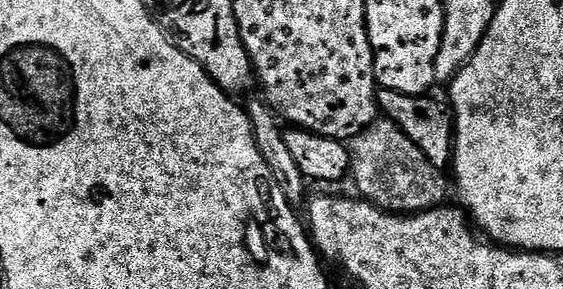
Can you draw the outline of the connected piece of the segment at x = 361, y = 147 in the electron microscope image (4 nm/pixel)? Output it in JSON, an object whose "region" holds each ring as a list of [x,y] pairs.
{"region":[[[377,119],[374,123],[370,123],[370,127],[366,127],[357,137],[351,138],[350,152],[352,155],[352,168],[350,170],[351,180],[356,180],[356,189],[361,198],[377,205],[379,209],[385,210],[397,215],[411,215],[413,213],[422,213],[425,209],[434,209],[445,204],[444,201],[448,197],[448,185],[450,189],[450,181],[446,176],[445,170],[434,167],[434,163],[427,155],[418,147],[418,143],[414,143],[414,139],[410,139],[410,135],[406,135],[402,131],[402,127],[398,127],[393,121],[387,119]]]}

